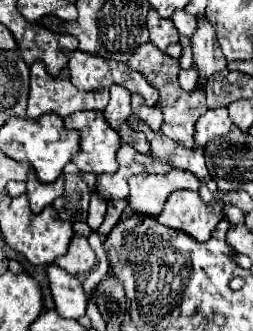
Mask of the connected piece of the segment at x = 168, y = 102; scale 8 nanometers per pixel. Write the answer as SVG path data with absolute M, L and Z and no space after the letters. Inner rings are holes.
M146 43L140 45L132 57L128 59L128 67L140 71L150 85L154 85L160 91L160 99L158 105L164 113L164 123L162 123L162 131L166 137L180 141L186 147L194 147L194 125L196 121L204 115L204 111L208 111L206 107L206 91L202 87L194 87L194 91L186 91L180 87L178 83L178 73L180 73L180 61L162 53L154 43Z

